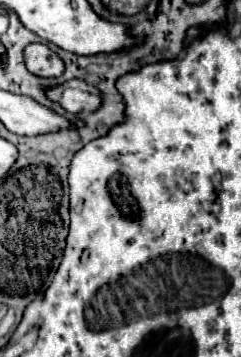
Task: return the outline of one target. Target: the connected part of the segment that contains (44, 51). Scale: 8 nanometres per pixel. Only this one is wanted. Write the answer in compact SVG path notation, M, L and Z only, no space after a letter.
M29 44L29 46L25 46L23 58L25 58L27 70L35 76L53 78L53 76L63 74L63 70L65 70L63 60L55 52L51 52L47 48L47 44Z

